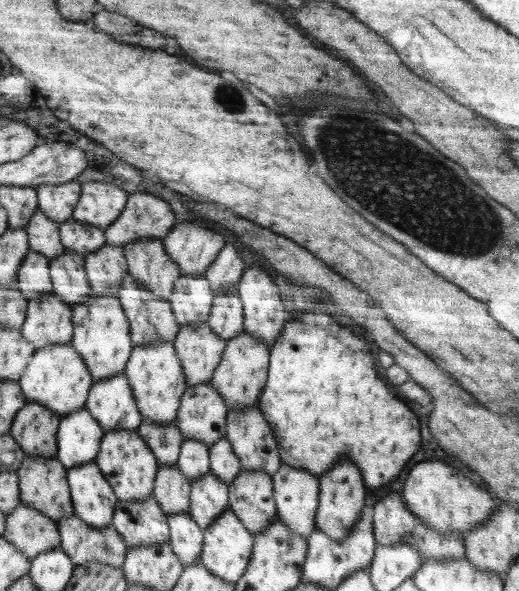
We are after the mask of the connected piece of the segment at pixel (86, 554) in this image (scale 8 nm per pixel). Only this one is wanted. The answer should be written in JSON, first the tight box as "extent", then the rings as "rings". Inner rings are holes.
{"extent":[58,513,127,568],"rings":[[[74,513],[58,523],[63,553],[74,568],[88,563],[122,567],[126,561],[127,543],[115,527],[92,527]]]}

